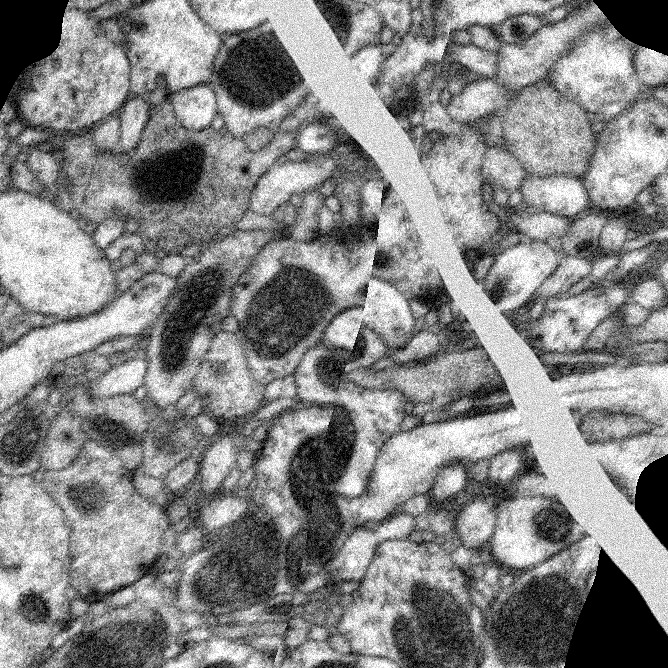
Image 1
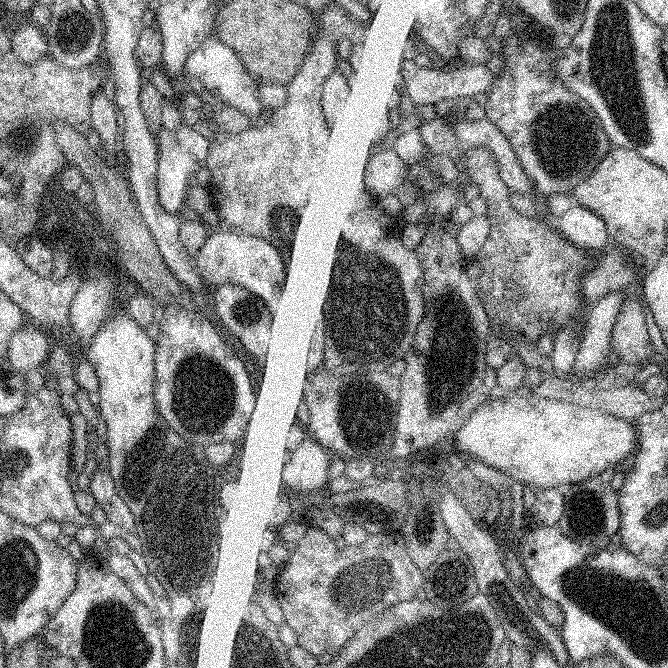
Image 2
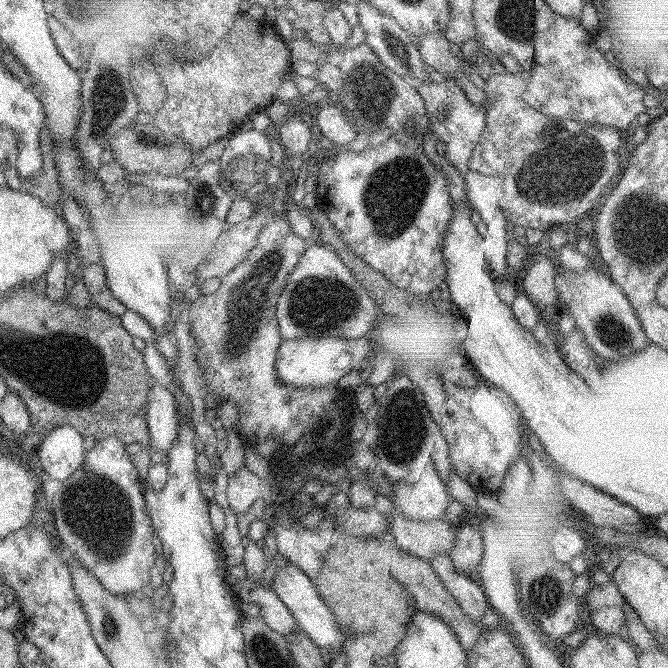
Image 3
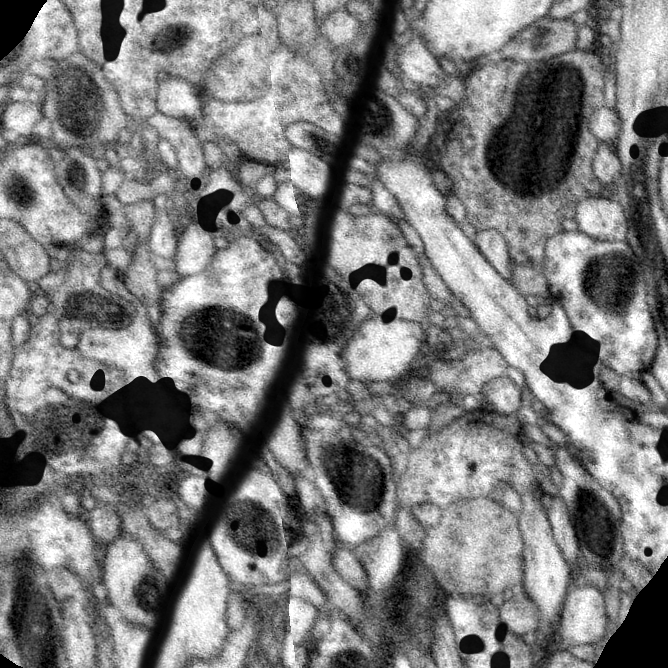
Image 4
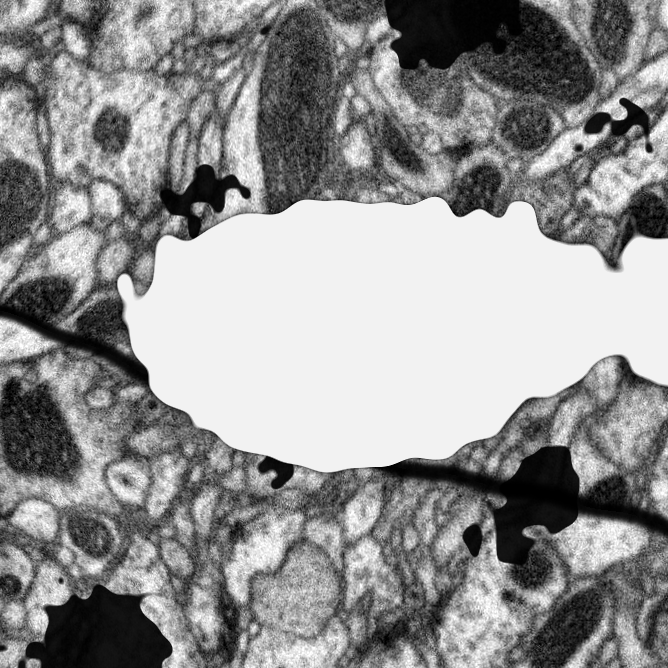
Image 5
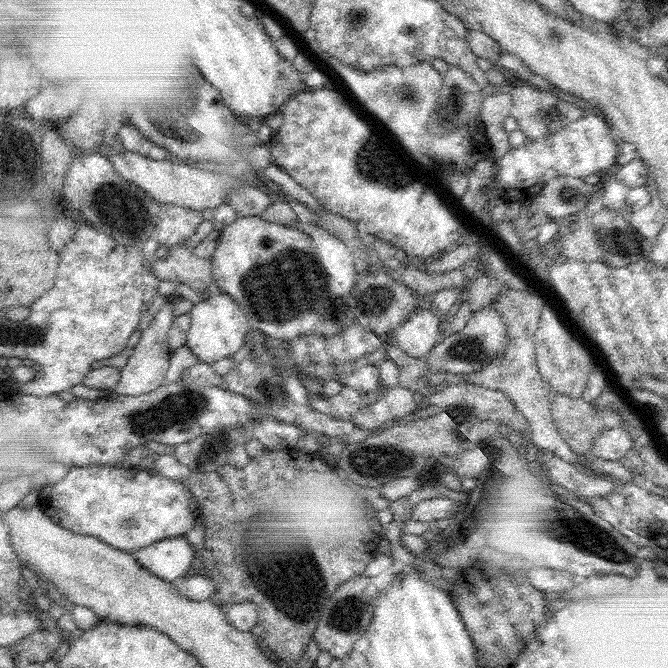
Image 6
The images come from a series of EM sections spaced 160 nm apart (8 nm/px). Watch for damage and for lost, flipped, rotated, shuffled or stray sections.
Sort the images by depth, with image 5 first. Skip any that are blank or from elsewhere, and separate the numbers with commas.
5, 2, 1, 3, 4, 6

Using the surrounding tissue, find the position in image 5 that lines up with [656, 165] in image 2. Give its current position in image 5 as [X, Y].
[628, 559]

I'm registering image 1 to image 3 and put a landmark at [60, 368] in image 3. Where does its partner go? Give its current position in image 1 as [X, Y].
[153, 177]

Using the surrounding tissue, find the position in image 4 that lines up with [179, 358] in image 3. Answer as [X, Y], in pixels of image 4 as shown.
[443, 239]

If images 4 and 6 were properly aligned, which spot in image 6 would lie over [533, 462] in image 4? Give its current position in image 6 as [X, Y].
[41, 364]

